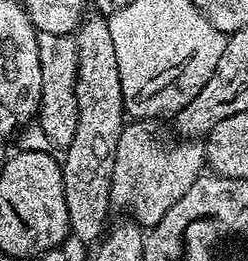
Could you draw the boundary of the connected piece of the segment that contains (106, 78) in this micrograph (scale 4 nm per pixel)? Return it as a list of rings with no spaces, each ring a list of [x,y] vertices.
[[[86,17],[75,31],[79,48],[79,68],[75,94],[79,104],[79,125],[75,128],[75,140],[64,147],[61,175],[63,196],[67,200],[69,233],[81,242],[96,243],[106,233],[111,211],[111,176],[115,172],[115,148],[119,148],[119,136],[125,131],[127,115],[123,104],[123,84],[119,84],[119,60],[115,58],[115,40],[111,40],[111,28],[102,18]]]

